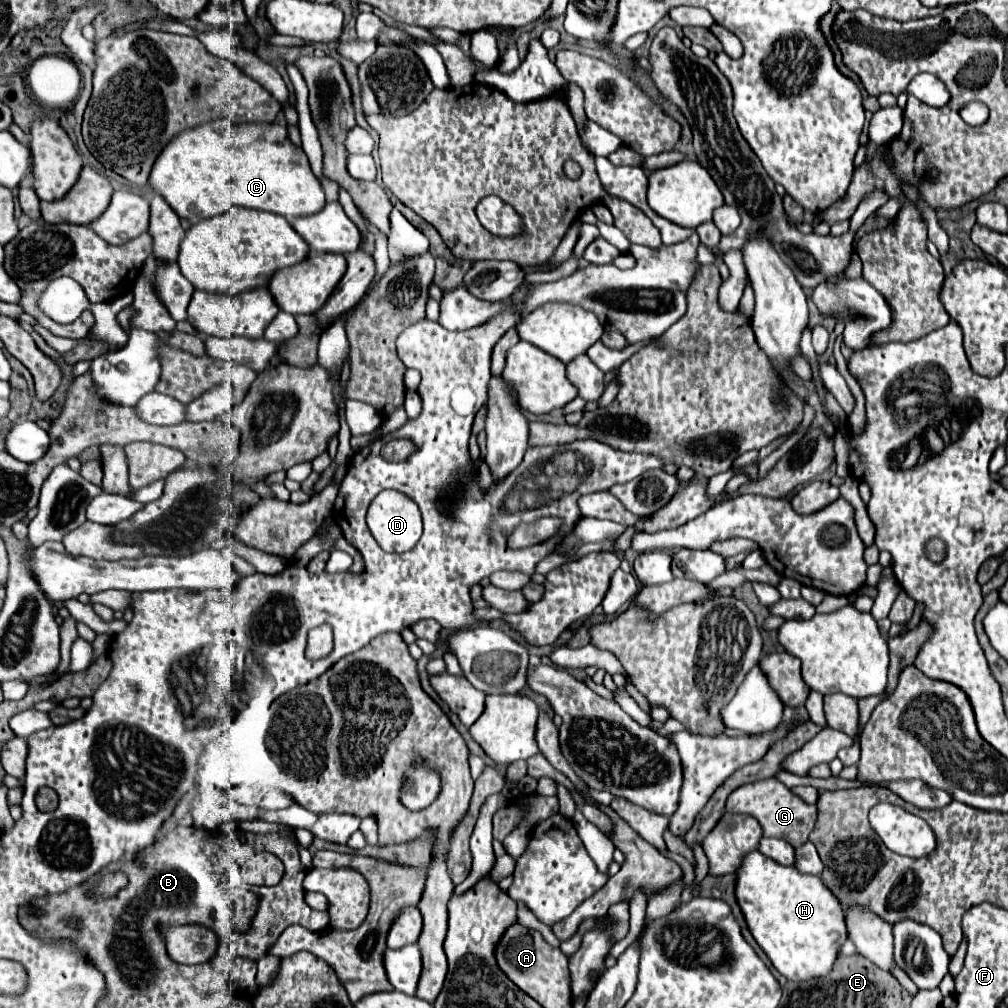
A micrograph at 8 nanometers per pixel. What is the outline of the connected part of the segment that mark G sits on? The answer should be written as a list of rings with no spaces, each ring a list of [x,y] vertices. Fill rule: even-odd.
[[[766,778],[766,780],[750,782],[750,784],[736,788],[726,800],[726,812],[754,816],[762,824],[764,836],[786,840],[794,848],[808,842],[808,836],[814,830],[814,824],[816,824],[816,818],[818,818],[818,810],[816,810],[814,804],[806,804],[802,798],[794,796],[776,778]]]

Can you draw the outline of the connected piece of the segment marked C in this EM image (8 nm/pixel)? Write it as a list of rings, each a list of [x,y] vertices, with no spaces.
[[[224,118],[182,132],[162,150],[148,182],[180,218],[190,222],[218,216],[232,206],[264,210],[284,218],[312,216],[326,206],[324,190],[310,168],[308,156],[290,142],[286,128],[278,124],[232,124]]]

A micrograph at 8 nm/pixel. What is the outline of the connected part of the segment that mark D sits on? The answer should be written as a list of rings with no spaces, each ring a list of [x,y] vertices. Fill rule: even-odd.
[[[382,490],[372,500],[366,520],[372,536],[386,552],[406,552],[414,548],[414,544],[420,540],[420,534],[422,534],[422,518],[420,518],[418,506],[414,504],[414,500],[410,500],[408,496],[396,490]]]

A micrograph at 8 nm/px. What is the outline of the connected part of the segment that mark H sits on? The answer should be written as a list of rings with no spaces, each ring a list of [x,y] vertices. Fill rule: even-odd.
[[[754,850],[738,870],[736,898],[754,940],[784,978],[804,982],[832,972],[848,932],[842,904],[818,876],[806,876],[794,866],[780,866]]]

